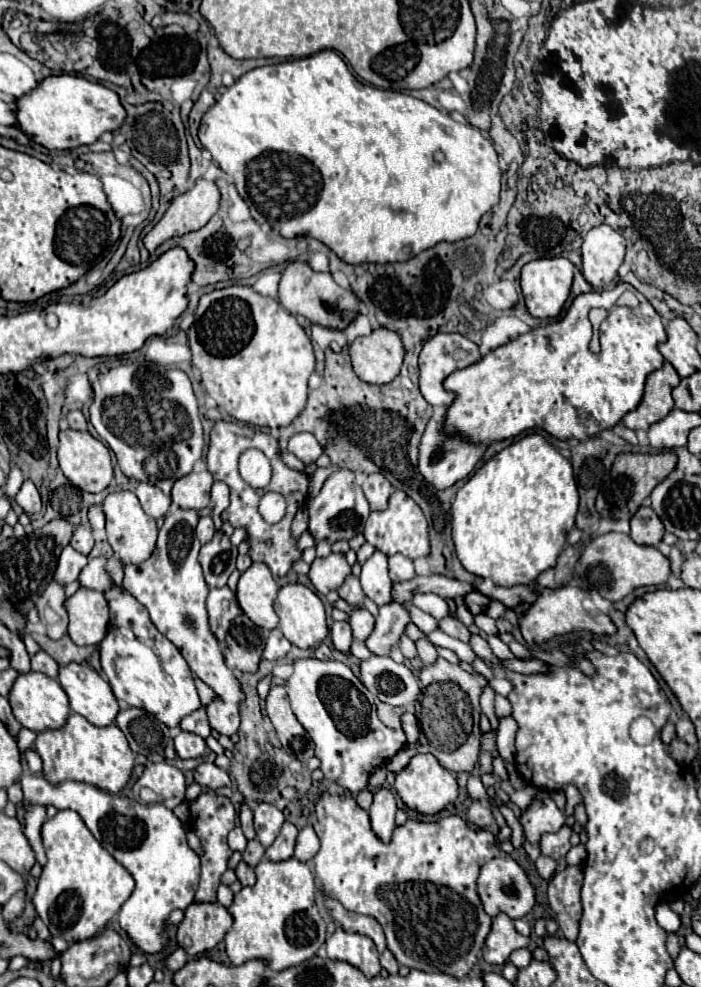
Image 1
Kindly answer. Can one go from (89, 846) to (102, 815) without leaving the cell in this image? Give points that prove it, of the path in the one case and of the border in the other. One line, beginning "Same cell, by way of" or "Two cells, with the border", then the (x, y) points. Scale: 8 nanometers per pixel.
Two cells, with the border (59, 811), (70, 809), (77, 812), (88, 827), (88, 830), (94, 835), (94, 838), (130, 872), (133, 879)

